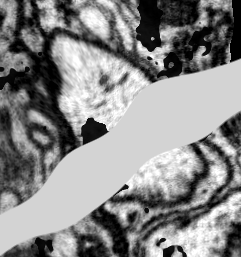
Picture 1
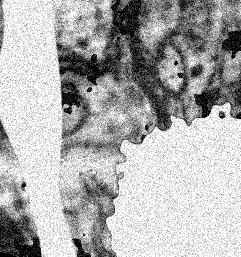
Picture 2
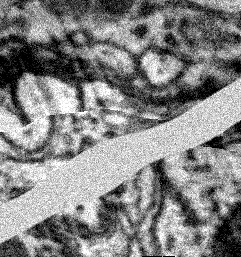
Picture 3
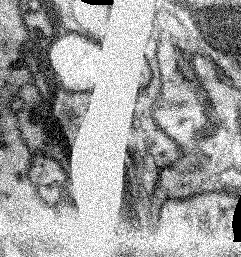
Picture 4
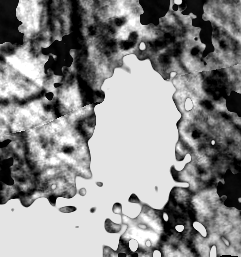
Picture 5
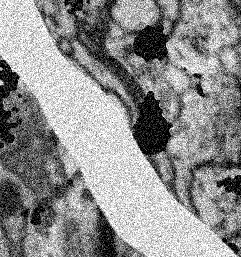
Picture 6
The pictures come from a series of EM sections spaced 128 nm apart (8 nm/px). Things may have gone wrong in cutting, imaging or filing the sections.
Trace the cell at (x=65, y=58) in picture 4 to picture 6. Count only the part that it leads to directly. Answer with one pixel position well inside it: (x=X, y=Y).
(x=128, y=7)

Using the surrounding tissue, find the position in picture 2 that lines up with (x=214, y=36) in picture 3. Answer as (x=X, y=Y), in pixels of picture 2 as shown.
(x=191, y=29)

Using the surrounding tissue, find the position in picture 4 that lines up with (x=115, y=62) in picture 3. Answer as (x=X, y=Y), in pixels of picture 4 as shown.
(x=37, y=146)

